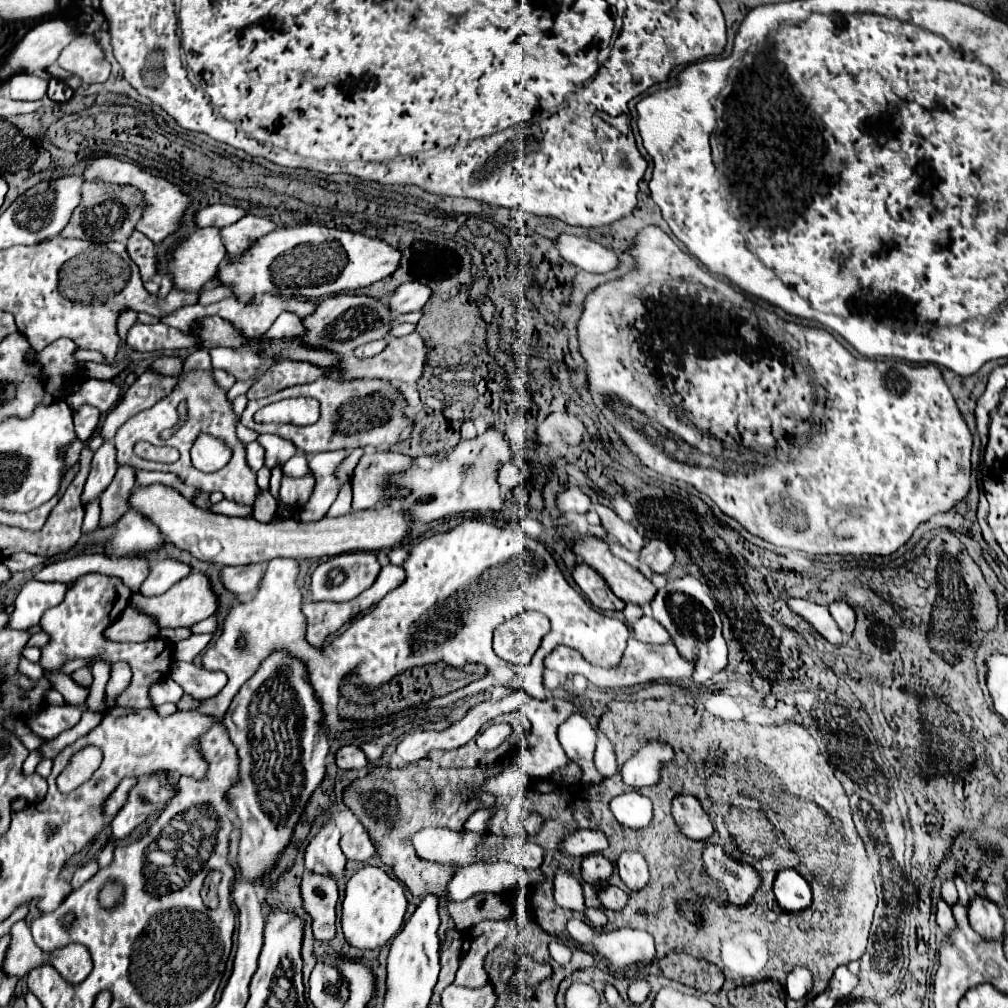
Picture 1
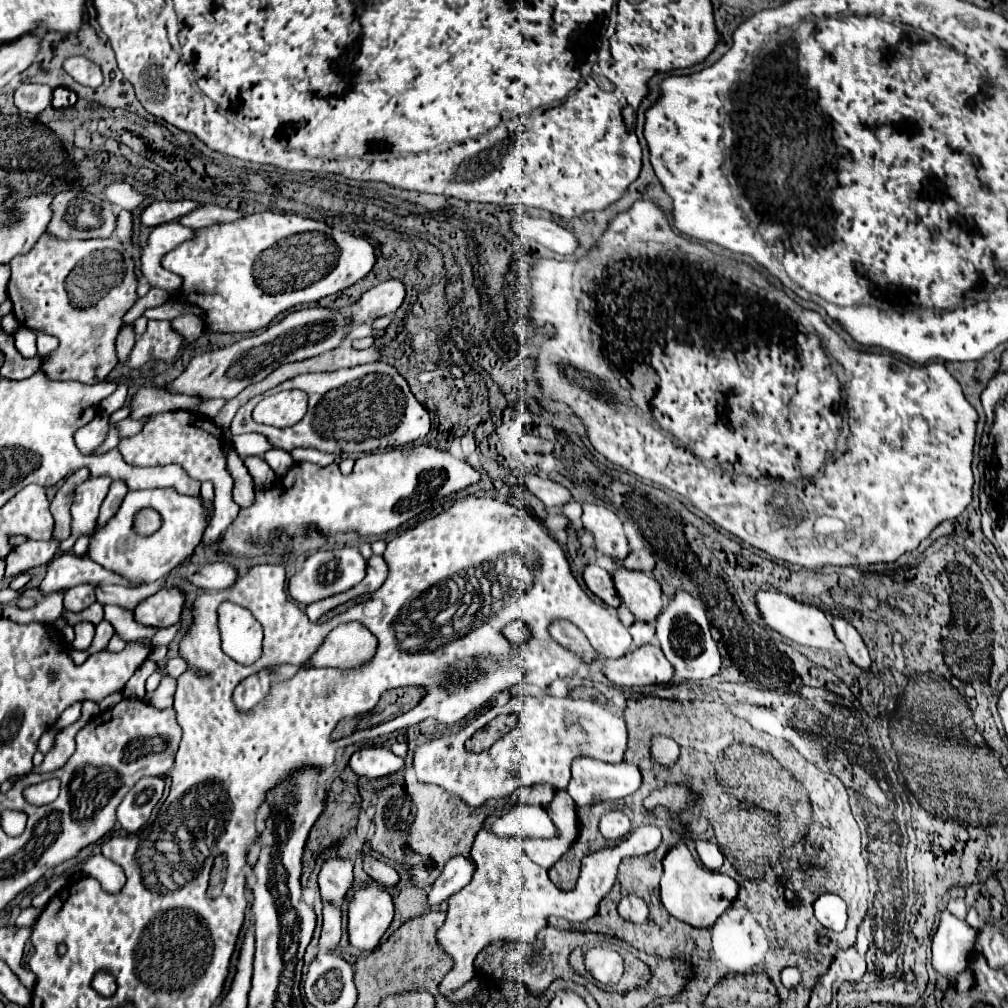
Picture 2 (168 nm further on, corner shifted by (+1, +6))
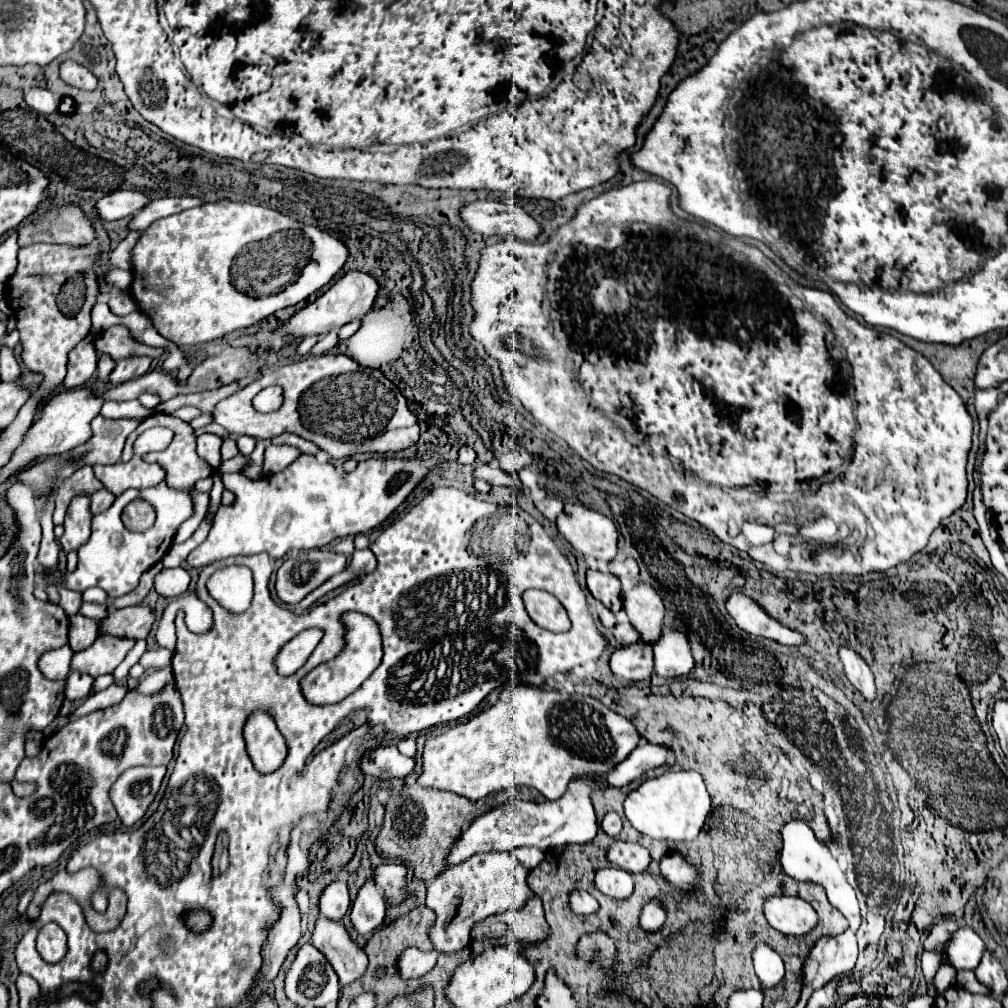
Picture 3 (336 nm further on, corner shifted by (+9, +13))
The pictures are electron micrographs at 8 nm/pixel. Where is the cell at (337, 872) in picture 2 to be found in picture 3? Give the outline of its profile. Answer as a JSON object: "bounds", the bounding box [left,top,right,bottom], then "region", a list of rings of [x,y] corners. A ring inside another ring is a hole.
{"bounds":[320,880,350,922],"region":[[[342,880],[332,882],[320,896],[320,912],[330,920],[340,922],[348,912],[348,908],[350,908],[350,896],[346,882]]]}

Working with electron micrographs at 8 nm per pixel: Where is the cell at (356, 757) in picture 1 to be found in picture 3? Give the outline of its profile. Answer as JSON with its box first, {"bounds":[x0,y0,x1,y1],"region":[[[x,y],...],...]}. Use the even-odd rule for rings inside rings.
{"bounds":[360,746,416,780],"region":[[[378,746],[376,750],[366,752],[360,764],[364,774],[376,776],[380,780],[406,778],[414,772],[414,766],[416,766],[416,760],[400,754],[396,746]]]}

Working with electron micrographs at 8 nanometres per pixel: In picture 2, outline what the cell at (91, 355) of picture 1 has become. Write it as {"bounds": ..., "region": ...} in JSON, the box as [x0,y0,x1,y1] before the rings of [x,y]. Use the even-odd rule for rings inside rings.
{"bounds":[36,333,60,355],"region":[[[36,333],[36,335],[38,335],[38,353],[40,355],[56,351],[56,345],[60,343],[56,337],[50,337],[50,335],[44,335],[44,333]]]}

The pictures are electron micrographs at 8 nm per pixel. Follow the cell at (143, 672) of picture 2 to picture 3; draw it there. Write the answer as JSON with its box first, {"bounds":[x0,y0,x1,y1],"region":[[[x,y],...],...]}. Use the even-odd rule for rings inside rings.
{"bounds":[140,648,172,670],"region":[[[166,648],[146,650],[146,652],[142,654],[142,658],[140,658],[140,664],[142,664],[146,670],[150,670],[150,668],[158,670],[158,668],[170,666],[170,658],[172,658],[172,652],[166,650]]]}

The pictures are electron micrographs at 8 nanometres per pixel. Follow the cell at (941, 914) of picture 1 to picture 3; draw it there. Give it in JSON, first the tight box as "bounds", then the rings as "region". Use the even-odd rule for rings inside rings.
{"bounds":[932,964,956,994],"region":[[[942,964],[942,966],[938,968],[932,984],[934,984],[936,994],[946,992],[950,986],[956,986],[956,970],[954,970],[952,966],[948,966],[948,964]]]}

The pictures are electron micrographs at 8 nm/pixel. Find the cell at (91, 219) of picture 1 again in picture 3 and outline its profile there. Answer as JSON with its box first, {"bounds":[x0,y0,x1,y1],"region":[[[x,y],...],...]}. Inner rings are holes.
{"bounds":[18,206,94,246],"region":[[[60,206],[18,230],[20,246],[36,242],[88,246],[94,238],[92,222],[78,210],[78,206]]]}

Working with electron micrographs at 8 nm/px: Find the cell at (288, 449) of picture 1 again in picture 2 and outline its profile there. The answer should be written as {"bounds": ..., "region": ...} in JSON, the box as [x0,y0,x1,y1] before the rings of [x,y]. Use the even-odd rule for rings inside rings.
{"bounds":[232,433,272,458],"region":[[[258,433],[235,435],[232,438],[232,446],[242,458],[248,456],[262,457],[266,451],[272,449],[270,441]]]}

